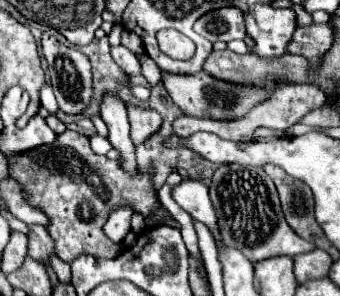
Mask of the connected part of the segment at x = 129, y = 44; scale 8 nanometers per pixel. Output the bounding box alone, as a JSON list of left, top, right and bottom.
[122,30,144,56]

